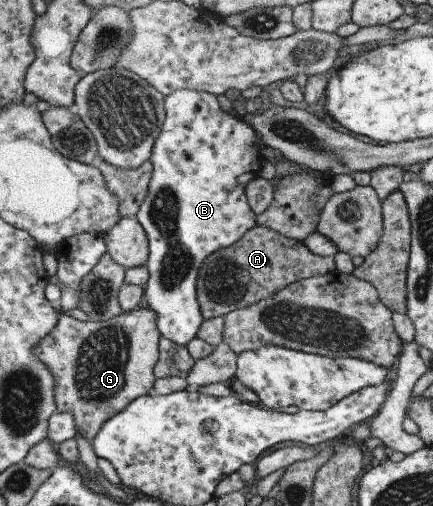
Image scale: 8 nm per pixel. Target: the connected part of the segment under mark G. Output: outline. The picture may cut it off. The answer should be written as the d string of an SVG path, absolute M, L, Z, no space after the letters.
M141 305L103 322L79 321L59 312L54 328L34 345L31 353L51 374L55 413L71 414L74 422L73 439L74 435L79 433L93 445L95 434L104 421L125 409L130 401L148 394L156 380L152 369L158 358L159 338L161 337L156 326L156 315L152 309Z

